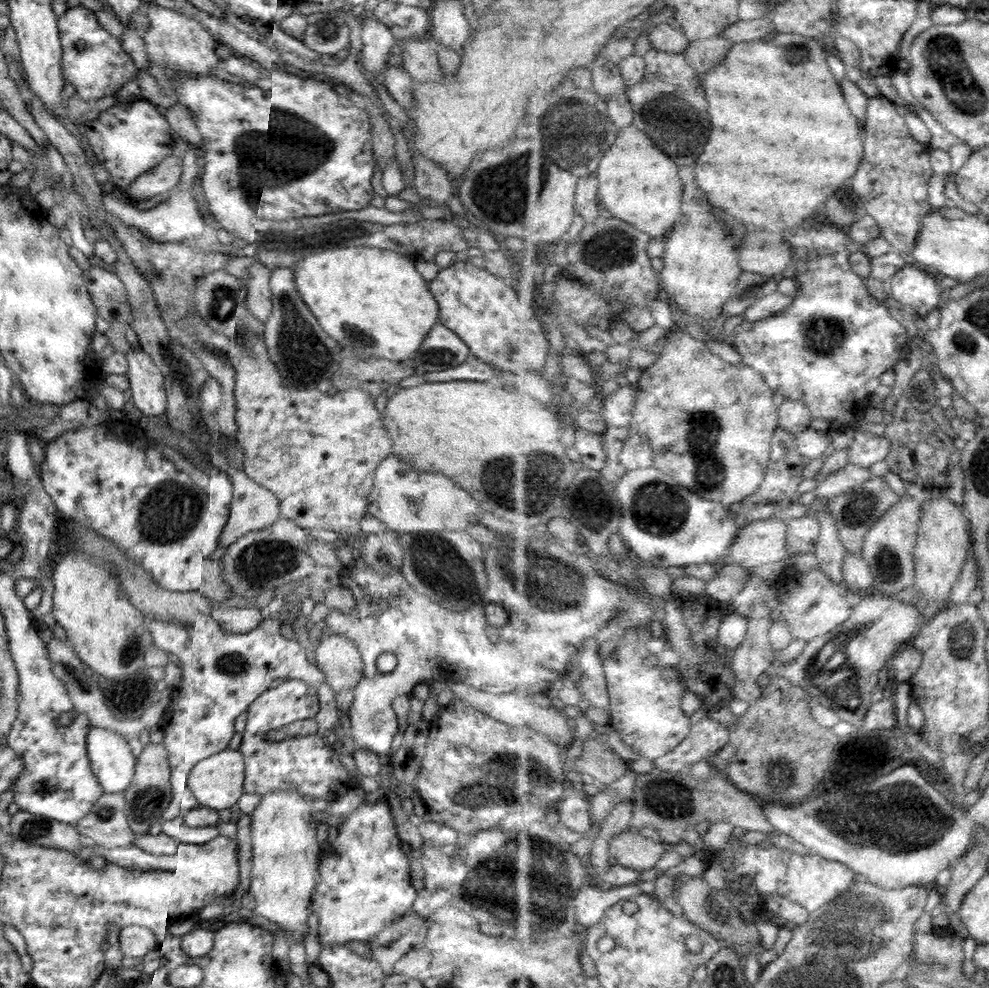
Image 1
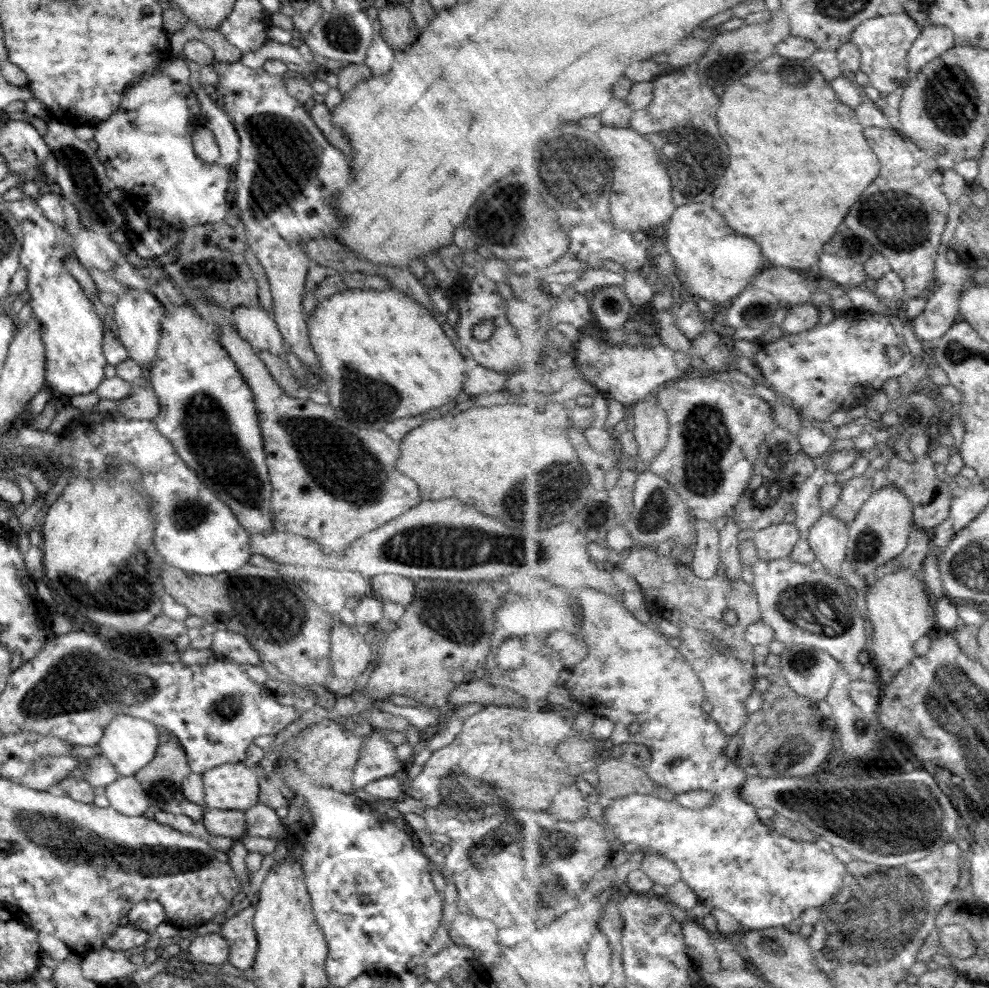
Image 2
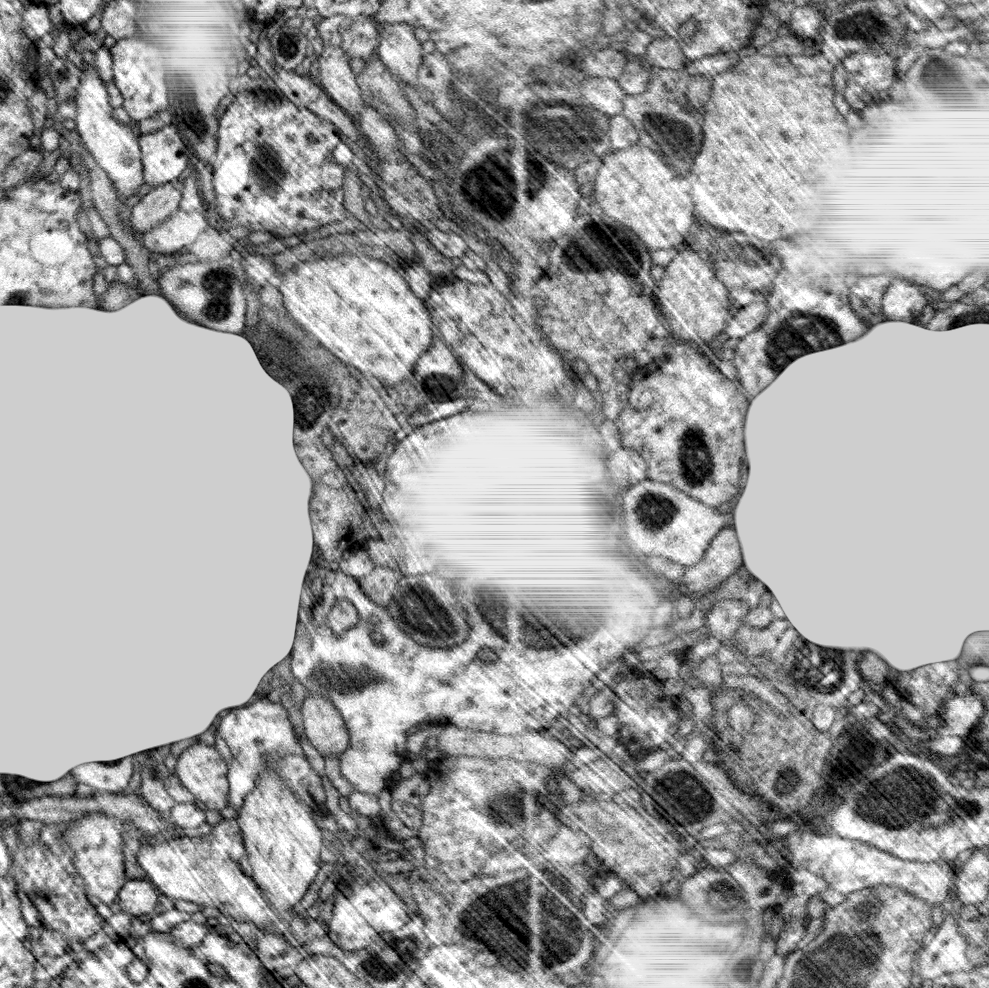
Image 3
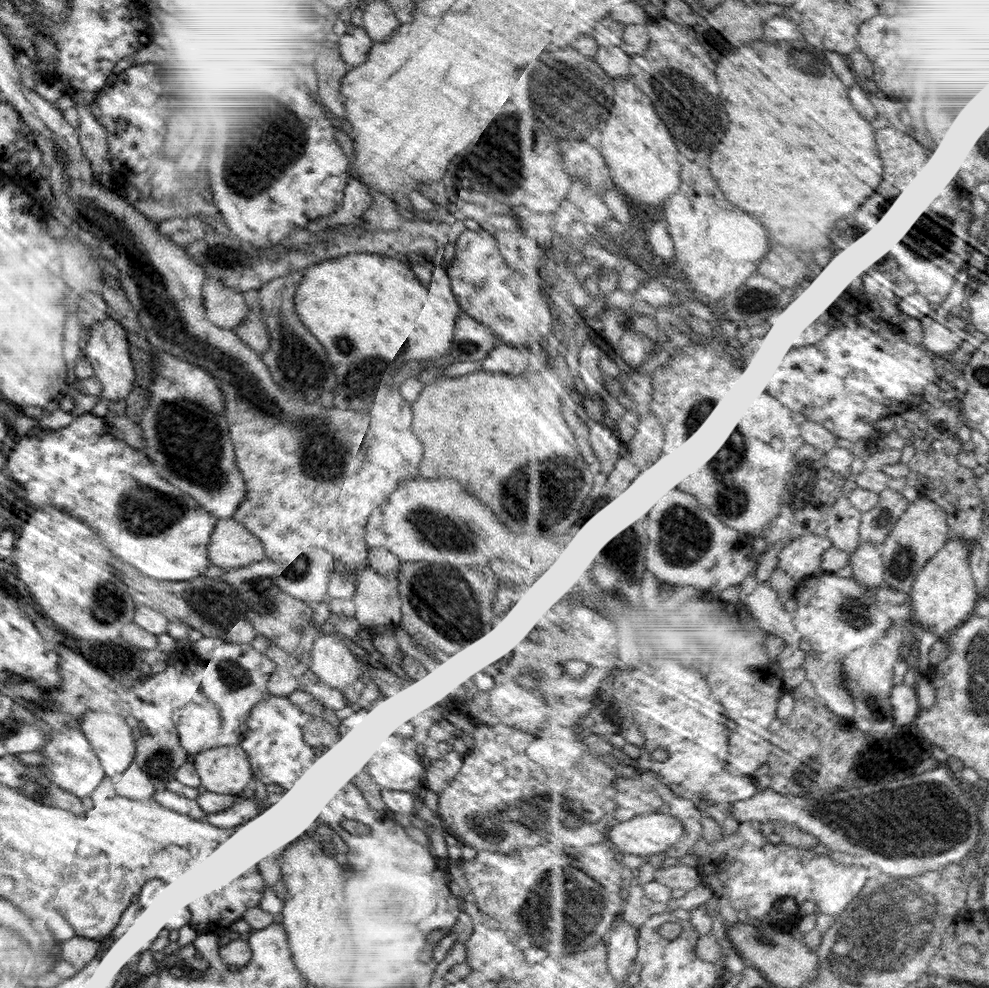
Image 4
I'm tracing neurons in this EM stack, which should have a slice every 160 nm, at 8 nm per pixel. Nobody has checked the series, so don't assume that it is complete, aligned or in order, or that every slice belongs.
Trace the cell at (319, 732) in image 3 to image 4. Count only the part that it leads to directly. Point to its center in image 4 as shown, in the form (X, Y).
(334, 665)

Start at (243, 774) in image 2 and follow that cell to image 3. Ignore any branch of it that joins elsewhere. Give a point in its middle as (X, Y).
(202, 771)

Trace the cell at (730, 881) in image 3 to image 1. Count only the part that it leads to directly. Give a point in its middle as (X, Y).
(716, 912)

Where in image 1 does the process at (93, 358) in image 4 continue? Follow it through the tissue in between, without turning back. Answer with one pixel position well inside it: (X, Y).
(145, 383)

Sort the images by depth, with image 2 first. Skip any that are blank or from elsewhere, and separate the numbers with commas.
2, 4, 1, 3

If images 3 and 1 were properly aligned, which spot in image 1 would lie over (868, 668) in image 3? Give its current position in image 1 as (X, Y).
(891, 679)

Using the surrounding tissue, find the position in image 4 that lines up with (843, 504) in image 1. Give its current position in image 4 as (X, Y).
(860, 526)

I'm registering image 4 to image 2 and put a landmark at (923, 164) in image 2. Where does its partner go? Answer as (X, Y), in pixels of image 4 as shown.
(954, 186)

